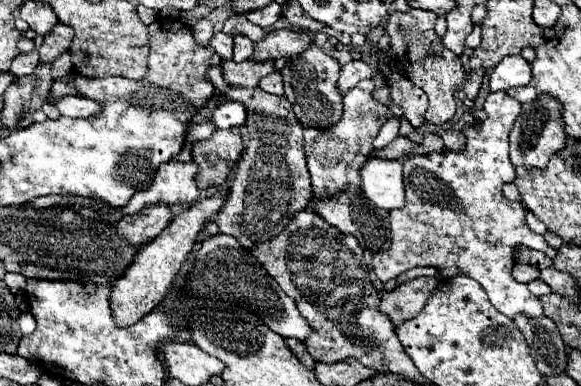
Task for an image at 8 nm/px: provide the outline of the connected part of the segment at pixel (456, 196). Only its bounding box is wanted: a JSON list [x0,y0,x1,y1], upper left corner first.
[372,92,556,318]

